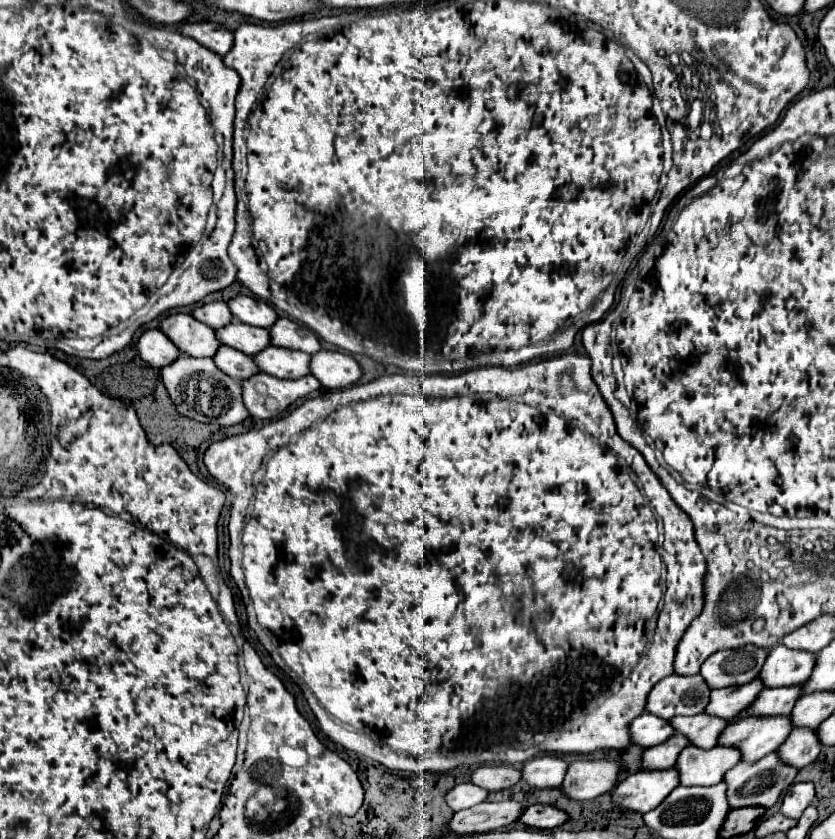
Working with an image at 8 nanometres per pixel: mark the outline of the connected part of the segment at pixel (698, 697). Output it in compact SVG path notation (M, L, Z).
M671 674L663 678L647 698L647 712L661 718L693 716L707 708L711 688L701 674L679 676Z

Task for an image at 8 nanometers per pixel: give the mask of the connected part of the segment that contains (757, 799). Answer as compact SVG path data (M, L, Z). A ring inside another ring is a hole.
M777 752L761 758L759 762L739 762L735 768L731 768L725 774L725 782L727 782L727 798L731 808L743 808L743 806L763 806L763 808L771 808L777 804L777 800L781 798L781 794L793 784L795 776L797 776L799 768L793 768L789 764L785 764L781 758L777 758Z

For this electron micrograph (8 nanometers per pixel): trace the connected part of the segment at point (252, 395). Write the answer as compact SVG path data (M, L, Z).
M255 374L243 384L243 402L253 418L273 420L281 416L299 398L305 398L321 388L315 376L299 380L281 380L269 374Z

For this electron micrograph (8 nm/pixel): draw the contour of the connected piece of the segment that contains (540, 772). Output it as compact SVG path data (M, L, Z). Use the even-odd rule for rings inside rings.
M555 754L539 756L523 766L523 780L535 788L559 788L567 774L569 762Z

